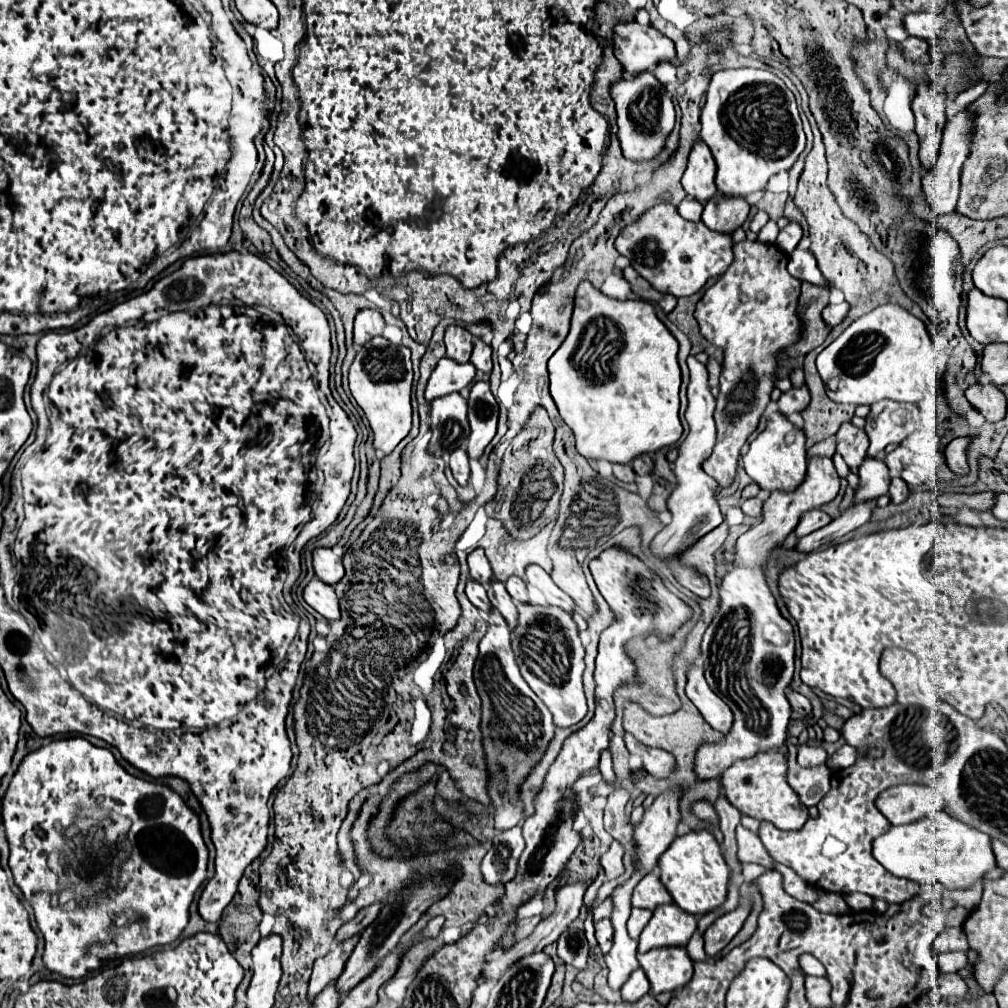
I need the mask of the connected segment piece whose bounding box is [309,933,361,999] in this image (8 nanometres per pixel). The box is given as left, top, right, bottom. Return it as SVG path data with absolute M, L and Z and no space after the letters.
M359 933L349 937L347 941L335 945L325 957L315 961L313 975L311 975L311 981L309 981L309 999L313 999L317 993L321 993L321 989L325 989L325 985L329 985L329 981L335 981L343 973L345 963L351 957L359 937L361 937Z

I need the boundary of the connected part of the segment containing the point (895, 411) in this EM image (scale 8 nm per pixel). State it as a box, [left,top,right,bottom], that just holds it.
[865,401,921,457]

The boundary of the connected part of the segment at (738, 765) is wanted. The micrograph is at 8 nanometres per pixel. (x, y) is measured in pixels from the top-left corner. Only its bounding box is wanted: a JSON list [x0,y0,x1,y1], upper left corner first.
[721,753,809,831]

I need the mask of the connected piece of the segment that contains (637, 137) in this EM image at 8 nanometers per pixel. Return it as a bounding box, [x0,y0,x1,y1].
[609,71,675,161]

